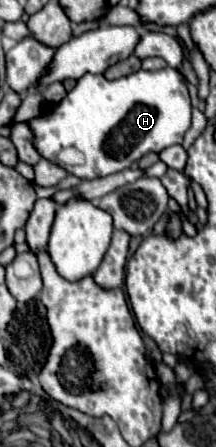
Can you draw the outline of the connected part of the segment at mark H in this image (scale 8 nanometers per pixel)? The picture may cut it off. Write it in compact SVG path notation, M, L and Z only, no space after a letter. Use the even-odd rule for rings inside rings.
M163 68L151 72L139 70L131 76L123 76L117 80L107 80L103 74L87 72L83 78L77 80L75 88L67 92L67 96L59 104L45 108L37 118L31 118L27 124L35 136L33 144L41 154L41 158L57 164L59 160L57 154L61 150L75 148L77 152L81 152L83 164L59 164L59 166L81 180L93 180L129 168L147 152L161 152L169 146L181 144L183 134L191 126L191 100L185 86L185 78L175 68Z

